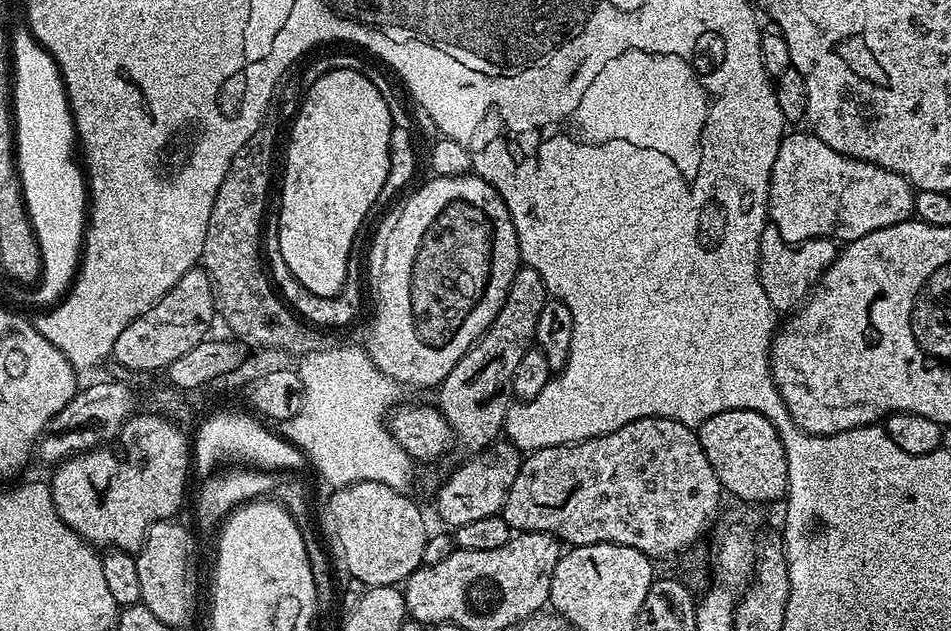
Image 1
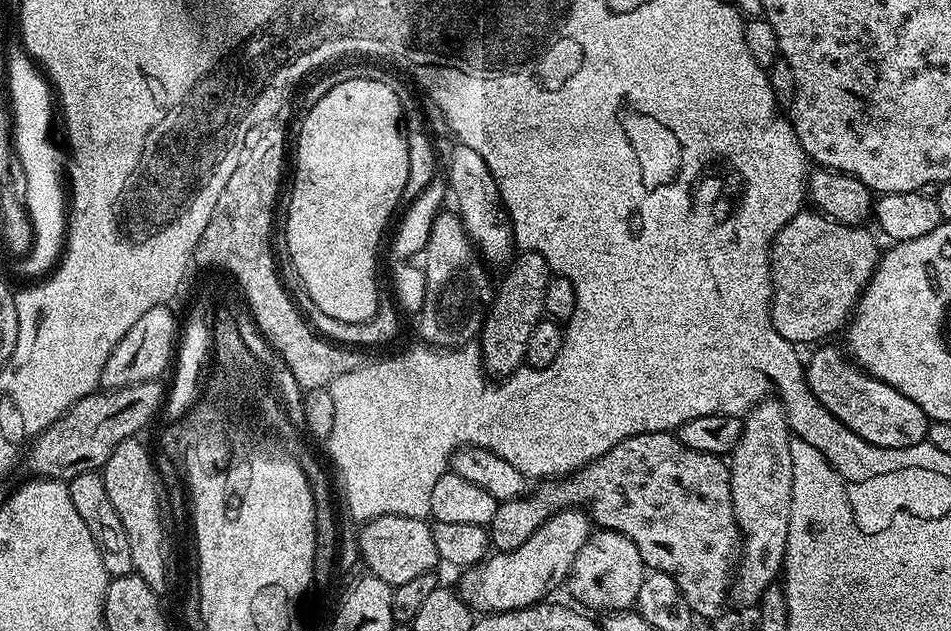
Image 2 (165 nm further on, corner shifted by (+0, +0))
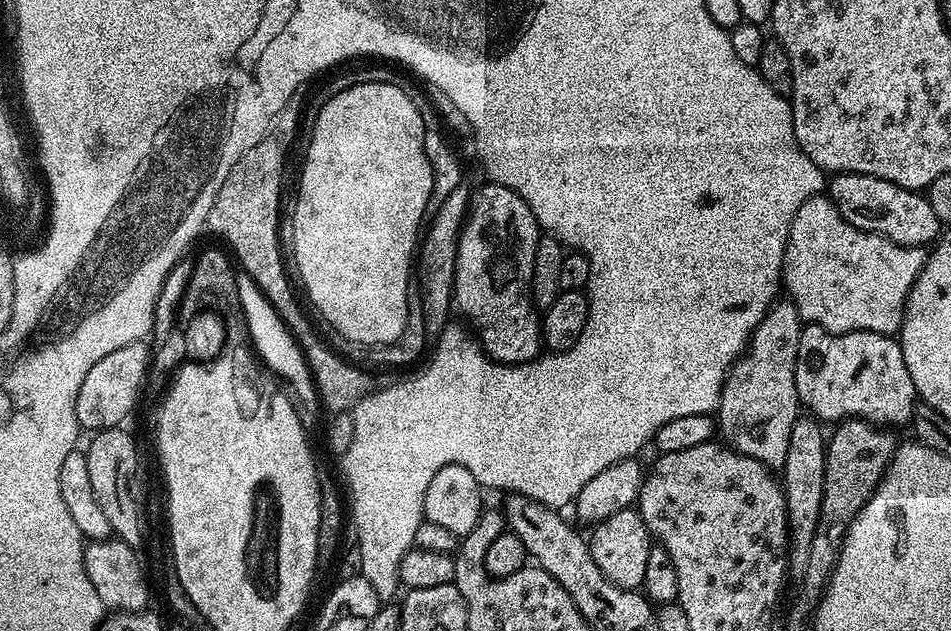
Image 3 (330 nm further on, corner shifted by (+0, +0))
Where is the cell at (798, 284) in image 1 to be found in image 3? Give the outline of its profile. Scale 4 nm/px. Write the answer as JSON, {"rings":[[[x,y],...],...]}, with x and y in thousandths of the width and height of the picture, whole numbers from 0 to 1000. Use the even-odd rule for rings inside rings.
{"rings":[[[870,309],[853,311],[839,326],[835,352],[831,352],[824,398],[822,456],[829,461],[825,463],[828,474],[839,491],[842,509],[859,513],[871,526],[922,526],[938,532],[945,528],[951,507],[951,482],[965,434],[972,426],[973,410],[971,391],[948,390],[930,374],[894,358]]]}

